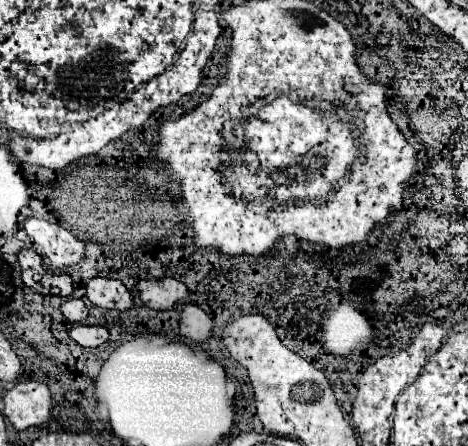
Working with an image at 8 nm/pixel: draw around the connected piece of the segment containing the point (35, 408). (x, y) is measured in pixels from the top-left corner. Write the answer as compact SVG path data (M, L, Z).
M20 382L4 396L4 416L16 430L40 426L50 420L52 394L42 382Z

